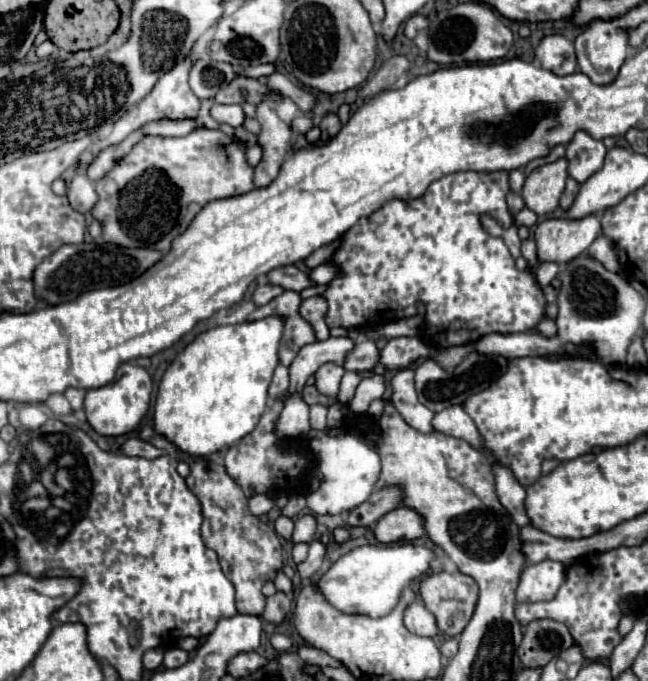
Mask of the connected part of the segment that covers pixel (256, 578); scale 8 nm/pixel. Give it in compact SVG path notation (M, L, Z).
M198 459L190 465L186 483L202 505L202 539L208 549L216 551L222 573L236 589L238 613L260 615L266 601L262 595L262 585L272 581L282 569L282 545L276 531L248 511L246 495L242 495L238 483L230 479L224 465L210 463L208 459Z

